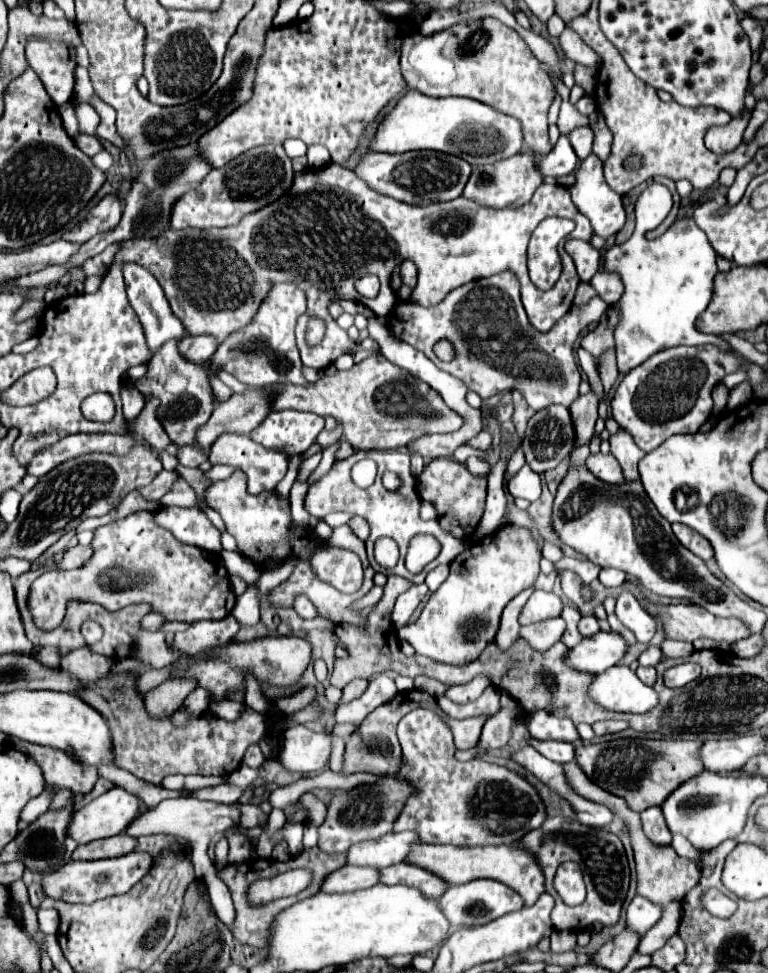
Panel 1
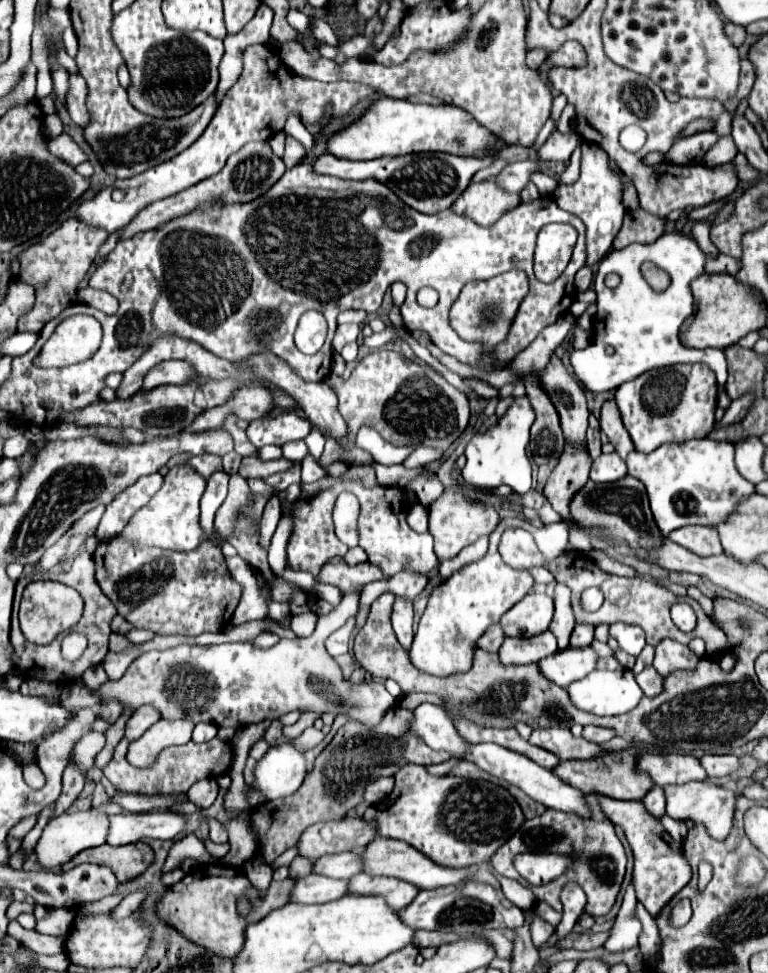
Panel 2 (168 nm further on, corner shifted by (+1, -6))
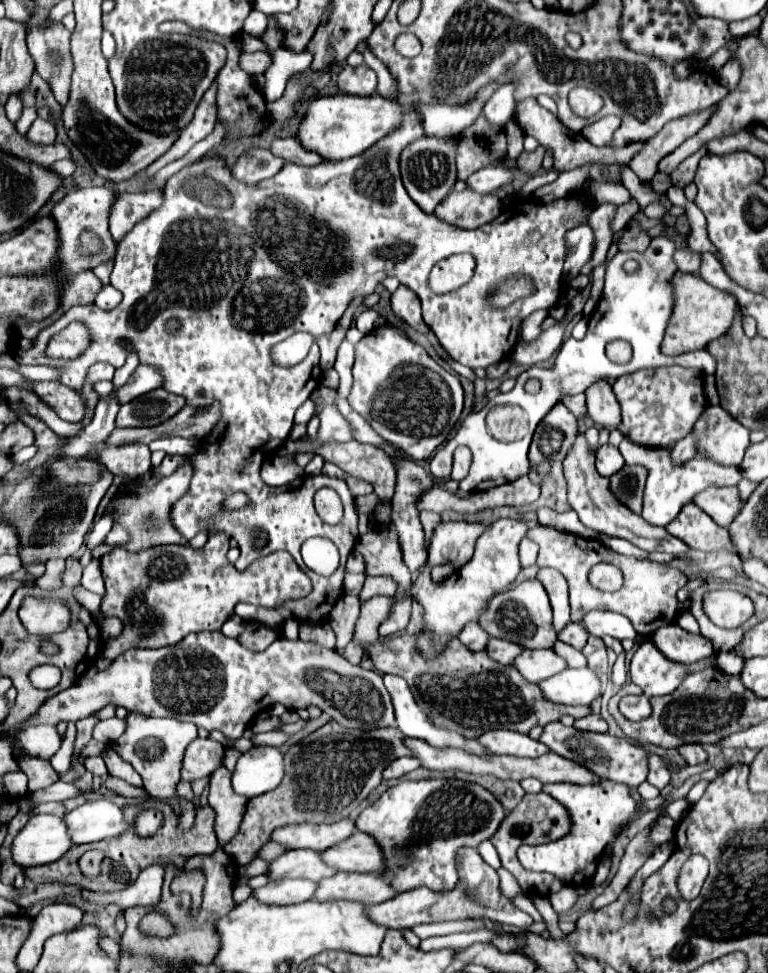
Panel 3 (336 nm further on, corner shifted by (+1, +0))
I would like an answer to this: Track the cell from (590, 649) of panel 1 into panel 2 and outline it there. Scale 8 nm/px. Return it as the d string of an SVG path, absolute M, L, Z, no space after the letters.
M592 646L560 650L538 662L540 670L544 670L544 676L564 688L588 676L592 670L596 670L596 664L598 664L598 654L594 652Z

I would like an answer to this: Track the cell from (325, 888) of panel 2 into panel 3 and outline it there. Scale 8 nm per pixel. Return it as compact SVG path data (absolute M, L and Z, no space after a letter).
M274 880L268 882L262 888L252 890L252 898L256 898L260 904L298 904L312 898L312 892L316 888L316 882L312 880Z

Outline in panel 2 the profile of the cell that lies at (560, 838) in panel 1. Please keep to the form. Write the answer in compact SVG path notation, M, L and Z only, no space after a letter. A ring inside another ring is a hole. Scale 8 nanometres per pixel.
M546 810L546 814L532 818L532 820L526 820L524 826L516 832L516 836L512 836L504 846L500 846L500 850L492 856L490 862L496 866L498 874L502 874L506 878L514 878L522 886L530 888L538 900L550 902L550 906L556 912L562 912L560 898L558 898L562 882L578 882L588 896L586 914L600 918L600 916L606 916L616 902L616 896L620 892L620 884L624 880L626 854L624 854L622 842L618 840L618 836L614 832L614 826L610 822L606 822L606 820L604 822L598 822L598 820L580 822L580 818L576 818L574 814L564 814L564 812L558 812L558 810ZM524 852L566 854L568 858L572 858L572 866L566 870L566 874L554 878L546 886L532 886L514 868L514 858L518 854L524 854Z

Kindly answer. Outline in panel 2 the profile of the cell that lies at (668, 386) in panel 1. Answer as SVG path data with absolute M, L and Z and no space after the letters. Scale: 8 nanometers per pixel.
M678 364L648 370L638 378L624 382L616 390L614 400L636 450L652 452L664 442L682 442L708 436L716 424L716 390L716 376L706 364Z

